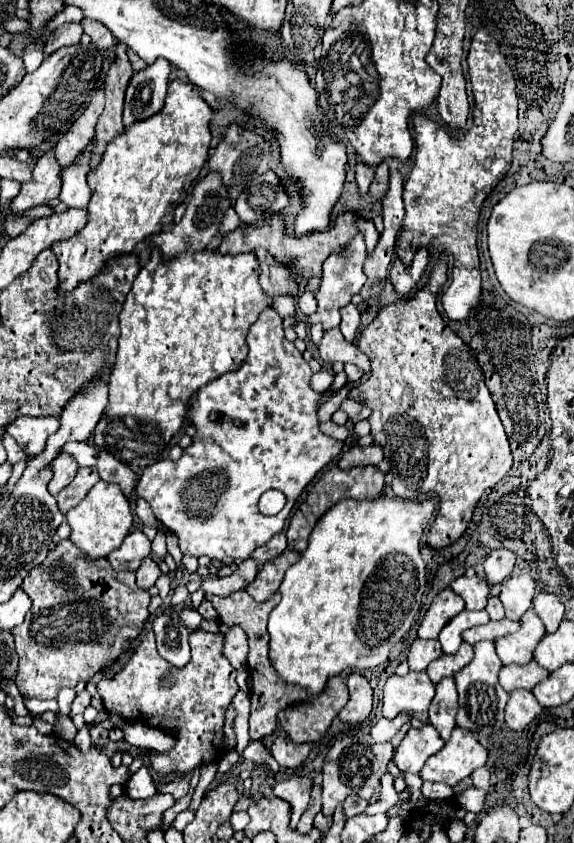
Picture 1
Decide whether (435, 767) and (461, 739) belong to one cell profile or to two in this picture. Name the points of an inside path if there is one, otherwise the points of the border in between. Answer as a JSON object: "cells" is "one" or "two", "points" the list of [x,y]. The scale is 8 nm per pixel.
{"cells":"one","points":[[454,755]]}

